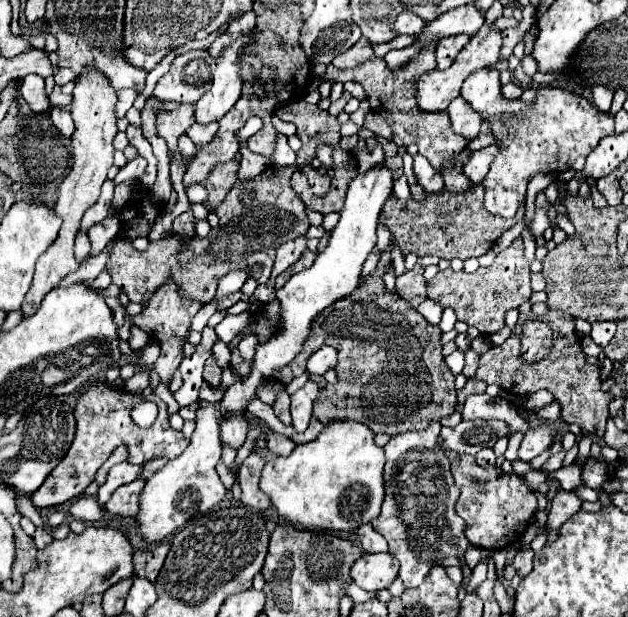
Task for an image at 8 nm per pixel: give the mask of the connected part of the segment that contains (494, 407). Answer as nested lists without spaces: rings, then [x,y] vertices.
[[[471,394],[463,406],[463,420],[471,420],[471,414],[475,414],[475,418],[483,418],[483,420],[503,420],[507,422],[507,426],[511,428],[511,432],[517,430],[527,430],[529,424],[527,420],[523,420],[515,406],[503,398],[491,398],[487,394]]]

